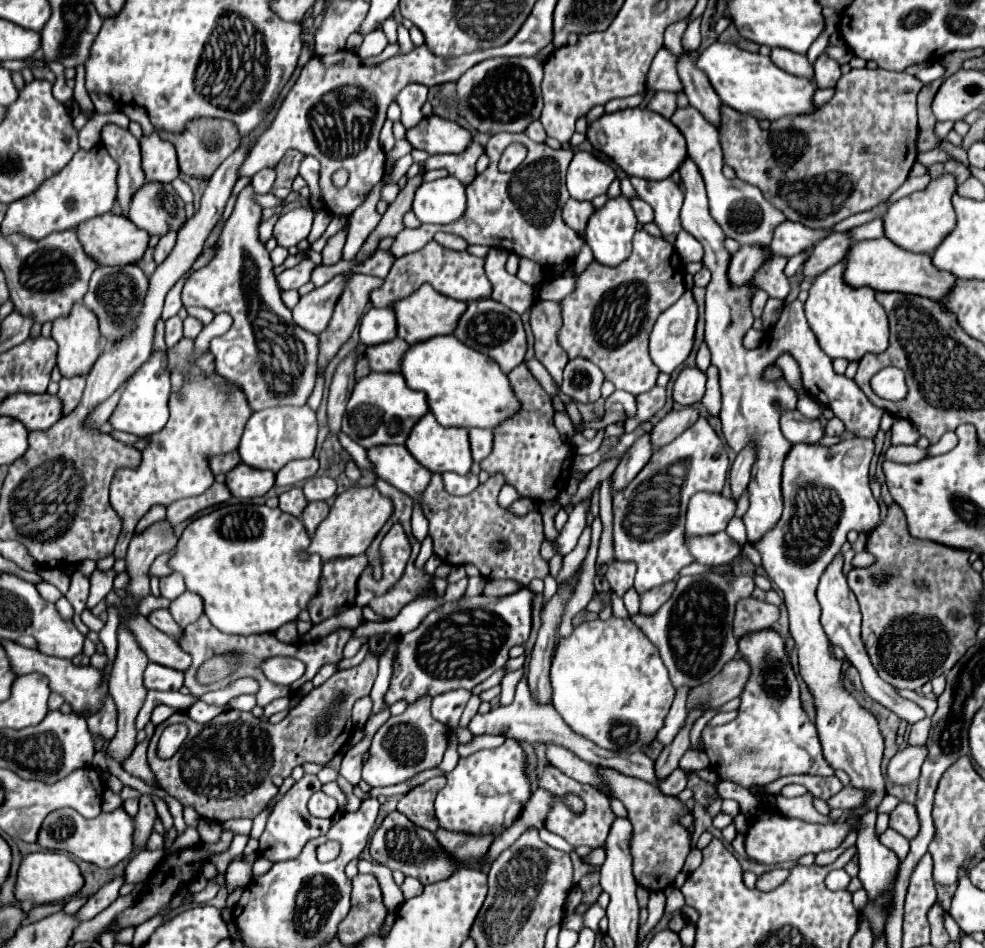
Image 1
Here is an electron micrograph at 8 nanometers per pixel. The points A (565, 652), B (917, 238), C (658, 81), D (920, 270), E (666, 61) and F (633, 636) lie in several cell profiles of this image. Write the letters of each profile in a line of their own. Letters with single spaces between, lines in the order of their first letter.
A F
B
C E
D

